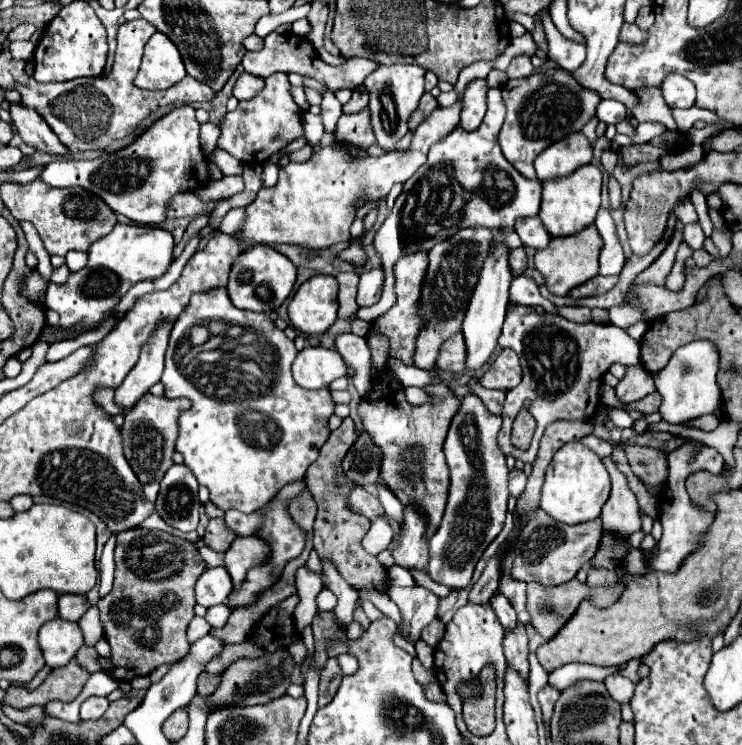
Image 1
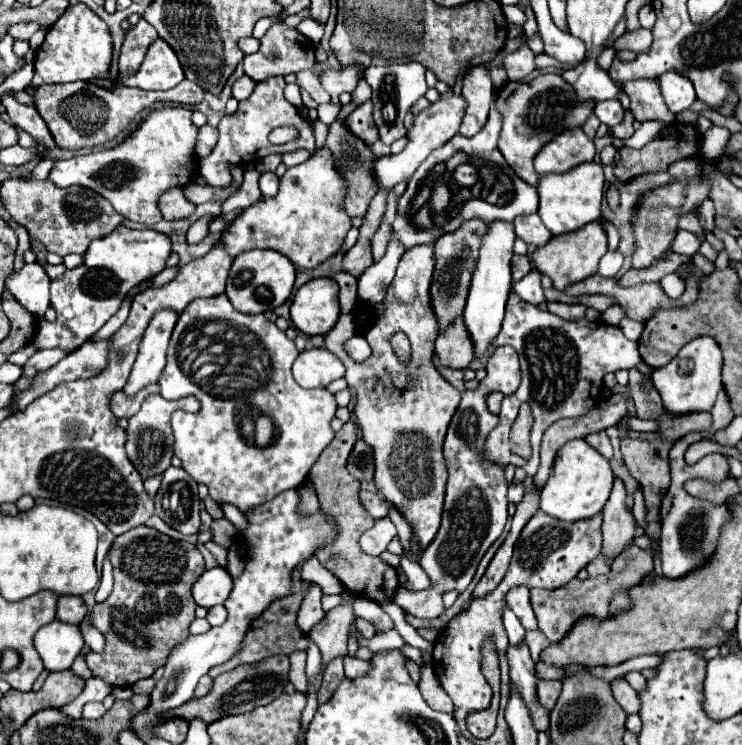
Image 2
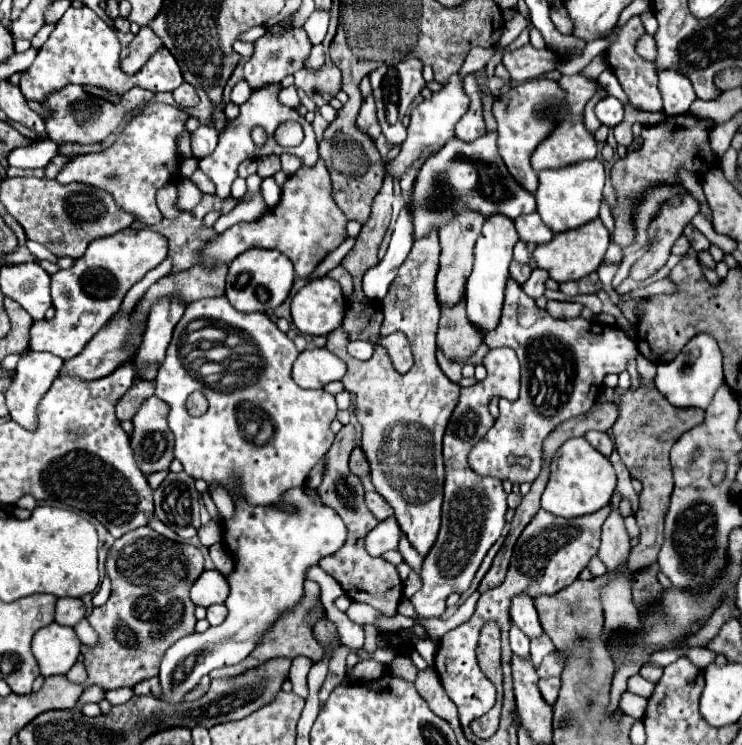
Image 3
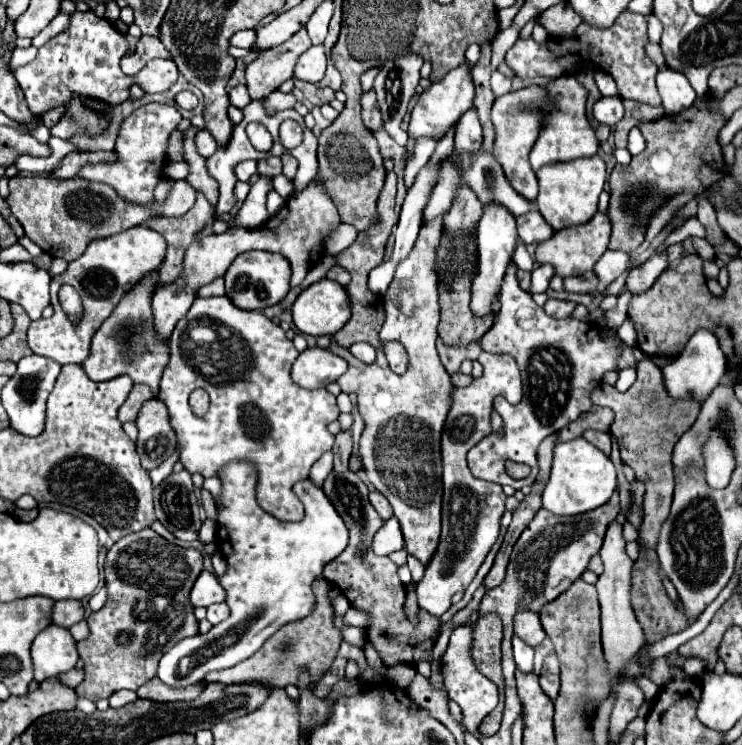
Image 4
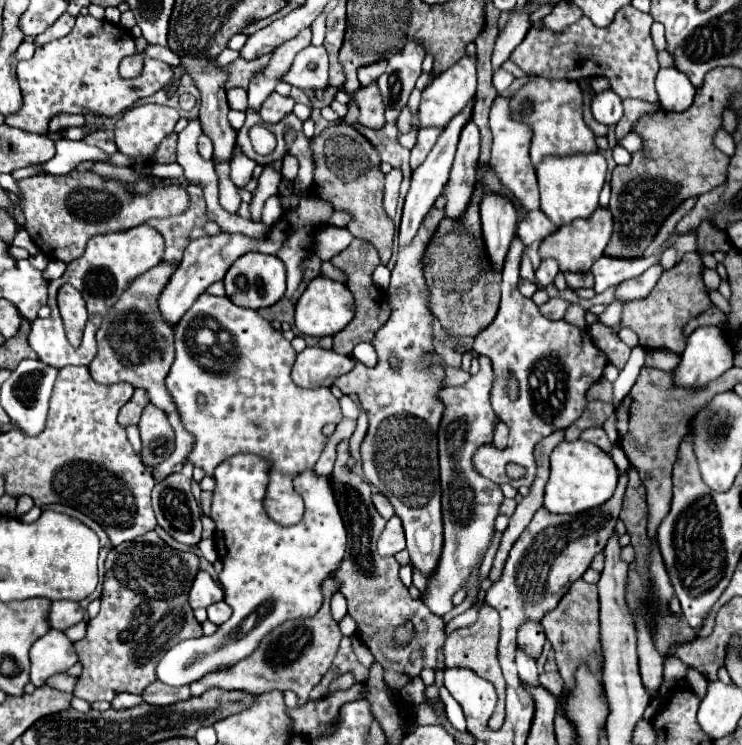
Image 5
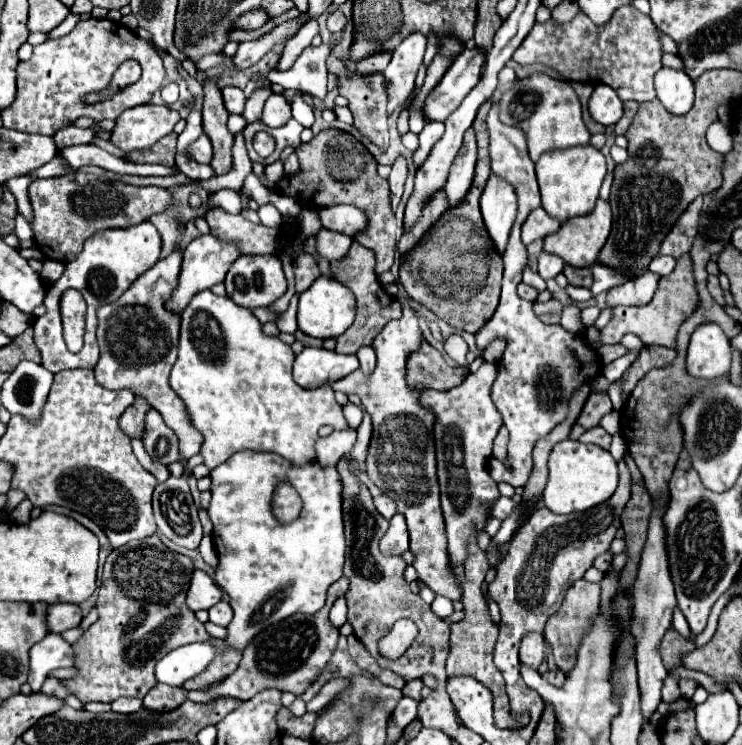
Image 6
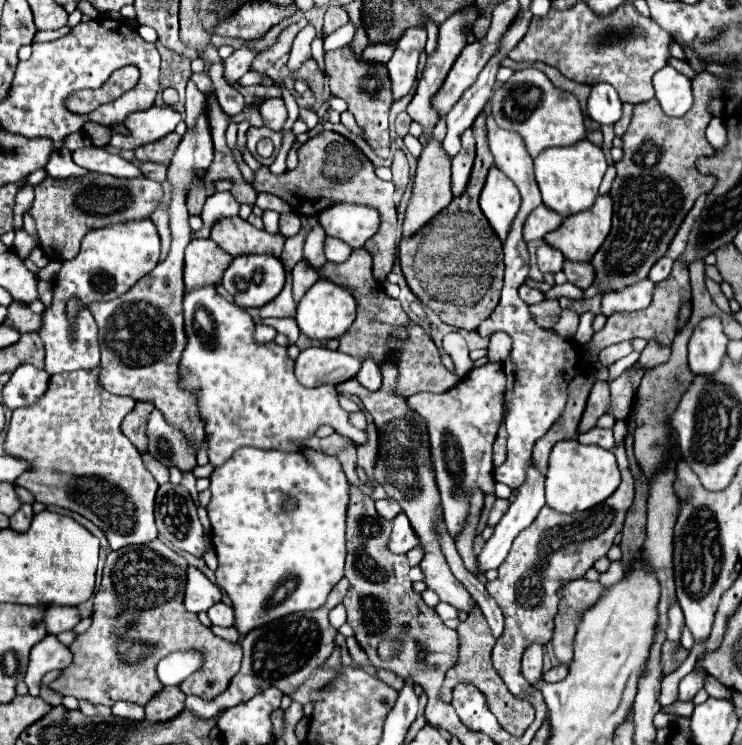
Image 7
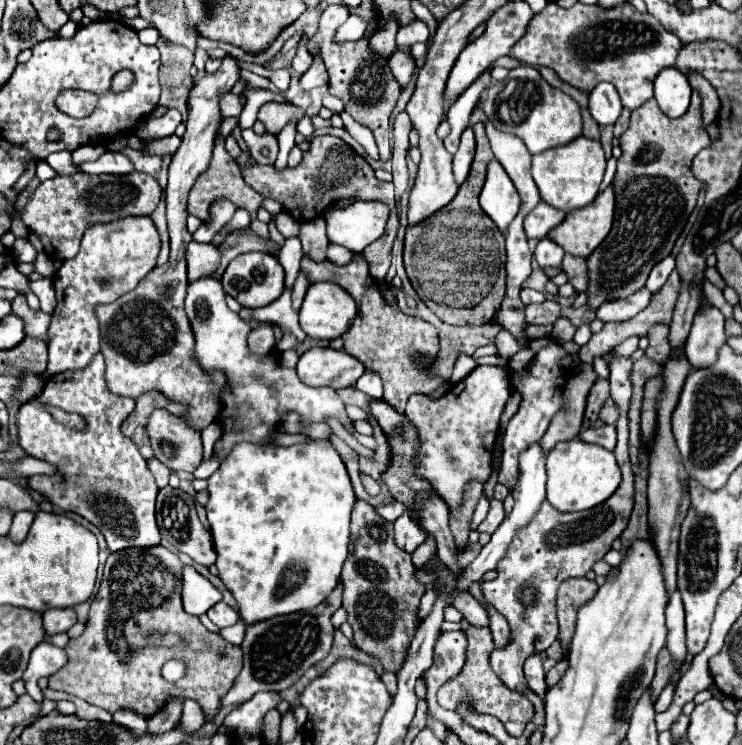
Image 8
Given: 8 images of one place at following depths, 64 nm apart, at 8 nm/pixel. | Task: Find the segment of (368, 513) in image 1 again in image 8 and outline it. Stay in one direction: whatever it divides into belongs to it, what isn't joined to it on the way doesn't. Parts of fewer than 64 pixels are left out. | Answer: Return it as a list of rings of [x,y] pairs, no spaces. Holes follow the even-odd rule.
[[[400,502],[390,504],[390,506],[380,506],[380,508],[378,508],[378,514],[380,514],[384,520],[394,522],[394,520],[398,520],[398,518],[404,514],[404,506],[402,506]]]

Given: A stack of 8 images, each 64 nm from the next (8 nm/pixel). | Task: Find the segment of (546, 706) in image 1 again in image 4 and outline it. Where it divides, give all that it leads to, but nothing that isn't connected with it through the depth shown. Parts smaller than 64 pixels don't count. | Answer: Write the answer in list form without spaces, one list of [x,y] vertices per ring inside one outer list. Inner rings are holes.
[[[540,674],[540,686],[552,700],[556,700],[560,692],[560,678],[556,674]]]

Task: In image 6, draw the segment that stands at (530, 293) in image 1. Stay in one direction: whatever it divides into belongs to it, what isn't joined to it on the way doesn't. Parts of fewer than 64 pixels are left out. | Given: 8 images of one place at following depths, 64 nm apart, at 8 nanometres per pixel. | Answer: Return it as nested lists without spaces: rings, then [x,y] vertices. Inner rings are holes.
[[[540,252],[538,256],[538,274],[544,278],[544,280],[550,280],[550,278],[556,278],[556,274],[560,274],[564,268],[564,260],[560,260],[560,256],[556,254],[548,254],[548,252]]]

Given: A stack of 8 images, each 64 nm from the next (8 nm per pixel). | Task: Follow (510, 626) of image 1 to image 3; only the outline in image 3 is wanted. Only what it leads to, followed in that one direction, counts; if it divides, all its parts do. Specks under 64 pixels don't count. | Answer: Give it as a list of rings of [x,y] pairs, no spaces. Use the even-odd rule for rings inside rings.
[[[512,624],[510,628],[510,646],[512,646],[512,652],[520,658],[530,658],[530,640],[520,632],[520,628],[516,628]]]

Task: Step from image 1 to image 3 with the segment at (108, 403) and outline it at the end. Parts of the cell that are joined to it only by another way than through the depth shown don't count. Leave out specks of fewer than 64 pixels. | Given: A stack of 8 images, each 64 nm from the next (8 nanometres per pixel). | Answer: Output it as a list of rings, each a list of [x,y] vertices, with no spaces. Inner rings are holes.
[[[140,380],[140,384],[132,386],[124,398],[118,402],[116,406],[116,416],[118,420],[132,420],[132,416],[138,412],[140,404],[150,398],[154,394],[154,382],[146,382],[146,380]]]

